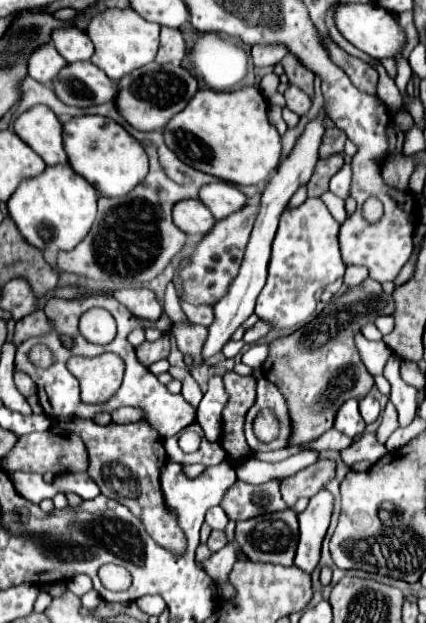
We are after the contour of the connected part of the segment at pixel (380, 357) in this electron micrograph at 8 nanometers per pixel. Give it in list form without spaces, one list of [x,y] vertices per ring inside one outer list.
[[[357,334],[355,340],[357,340],[357,348],[359,348],[359,354],[361,354],[361,360],[363,360],[365,368],[373,376],[383,374],[383,368],[387,364],[385,360],[391,356],[391,350],[387,350],[387,344],[385,342],[369,342],[361,334]]]

